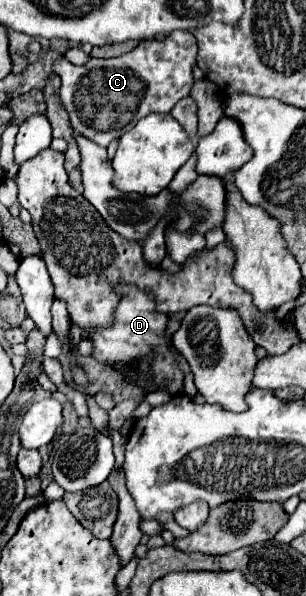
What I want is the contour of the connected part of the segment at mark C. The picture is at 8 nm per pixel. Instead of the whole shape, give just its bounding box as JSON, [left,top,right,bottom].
[54,32,196,148]

